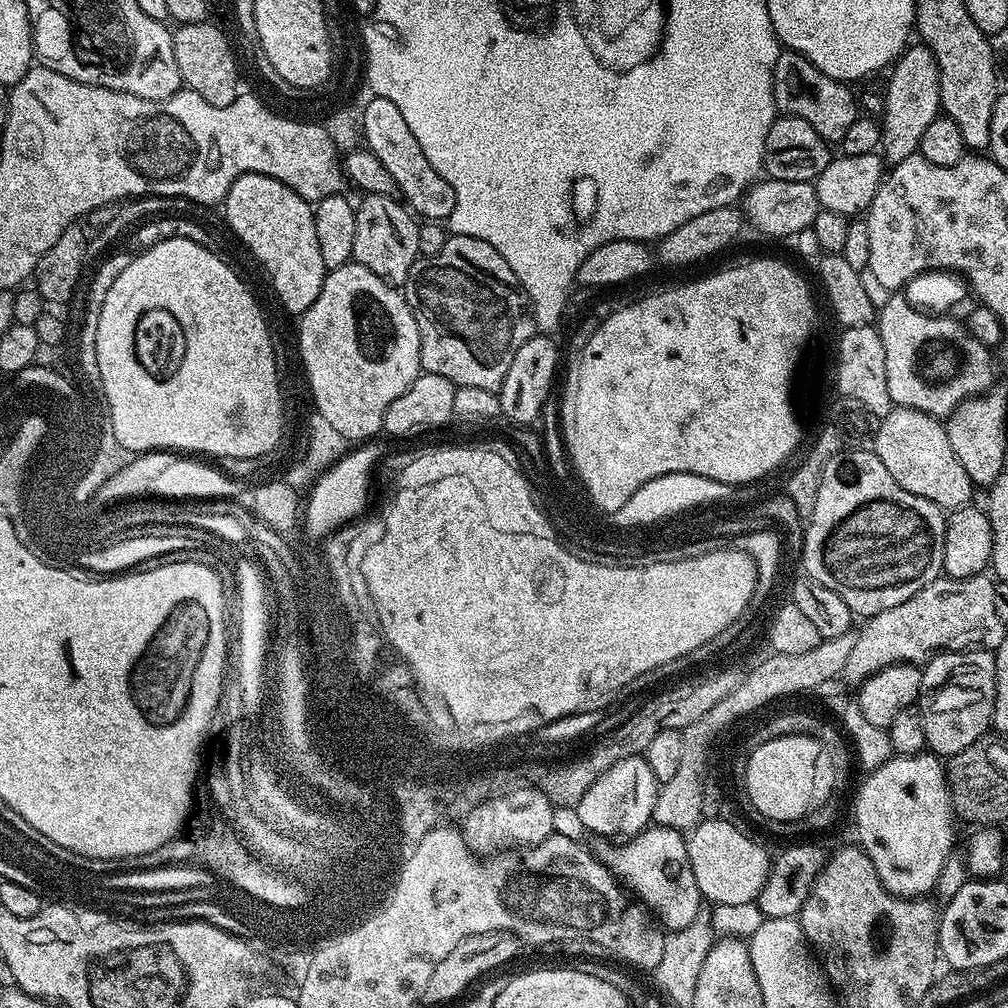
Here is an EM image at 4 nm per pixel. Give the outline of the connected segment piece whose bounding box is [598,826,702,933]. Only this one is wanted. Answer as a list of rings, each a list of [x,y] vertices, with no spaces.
[[[649,826],[645,828],[643,832],[637,832],[635,836],[617,844],[620,844],[617,848],[604,848],[601,852],[598,852],[599,859],[603,860],[609,872],[616,877],[617,881],[619,881],[669,933],[677,932],[686,926],[690,926],[690,922],[692,922],[697,913],[702,910],[702,897],[698,890],[698,882],[694,882],[694,870],[690,866],[687,839],[673,828]]]

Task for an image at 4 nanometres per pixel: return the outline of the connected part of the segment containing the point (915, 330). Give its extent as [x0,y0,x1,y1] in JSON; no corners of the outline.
[878,294,993,418]

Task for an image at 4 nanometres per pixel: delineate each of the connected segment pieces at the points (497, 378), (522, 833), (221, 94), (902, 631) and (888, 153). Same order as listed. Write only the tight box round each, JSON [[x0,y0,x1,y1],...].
[[402,235,537,391],[462,788,555,854],[172,23,237,106],[842,574,1006,686],[880,42,942,166]]

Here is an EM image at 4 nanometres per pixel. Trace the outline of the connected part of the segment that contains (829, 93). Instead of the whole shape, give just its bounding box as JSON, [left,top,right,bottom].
[772,51,858,142]

